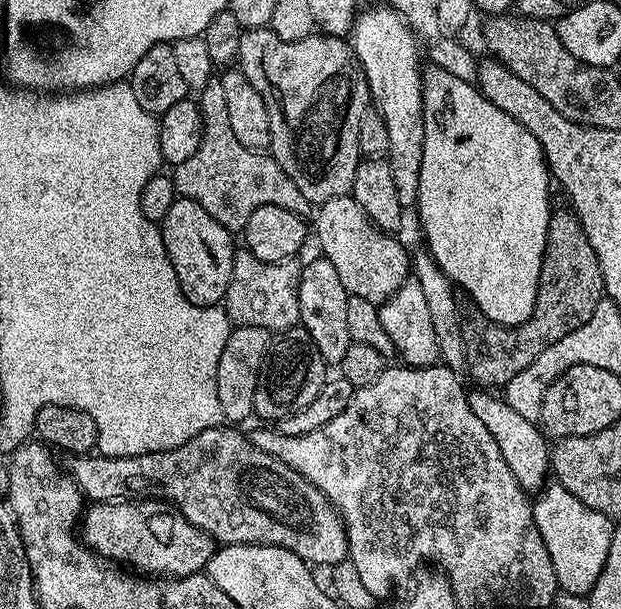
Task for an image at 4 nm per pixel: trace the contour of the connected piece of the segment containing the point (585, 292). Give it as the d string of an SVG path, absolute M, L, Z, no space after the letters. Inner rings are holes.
M555 210L551 214L550 228L546 234L546 248L540 269L538 292L536 293L536 305L532 309L528 321L524 321L519 327L501 327L481 313L465 316L462 325L463 341L466 346L464 367L466 371L470 370L470 375L478 382L475 384L479 388L505 388L506 383L512 381L512 377L516 377L516 373L520 373L520 369L528 369L528 365L532 365L532 361L536 361L536 357L540 357L540 353L544 353L544 349L548 349L548 345L560 341L560 337L564 337L568 333L572 333L572 329L584 325L584 321L588 321L592 317L596 305L604 297L600 261L580 225L578 216L574 214L573 210L565 210Z

